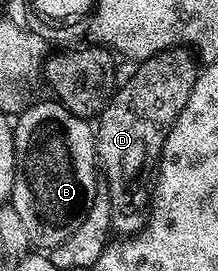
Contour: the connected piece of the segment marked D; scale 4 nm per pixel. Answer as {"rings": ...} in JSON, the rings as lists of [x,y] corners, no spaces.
{"rings":[[[172,47],[163,53],[155,53],[150,59],[140,60],[134,67],[137,68],[134,69],[133,76],[126,83],[124,80],[114,90],[113,96],[109,98],[109,102],[101,110],[95,123],[99,171],[111,201],[113,231],[121,237],[140,231],[147,222],[146,208],[151,203],[150,176],[154,174],[157,164],[161,161],[161,150],[167,141],[167,133],[173,128],[173,123],[179,117],[183,105],[187,105],[191,97],[191,89],[197,80],[199,63],[192,51],[183,47]]]}

